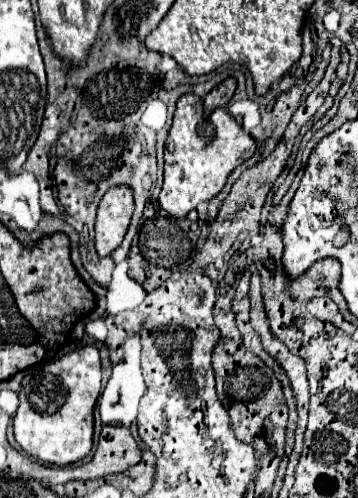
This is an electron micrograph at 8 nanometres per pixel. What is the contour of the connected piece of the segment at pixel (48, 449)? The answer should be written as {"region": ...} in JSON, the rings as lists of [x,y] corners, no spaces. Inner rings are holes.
{"region":[[[94,346],[72,350],[56,362],[30,368],[22,380],[20,406],[14,416],[14,438],[20,448],[28,456],[56,466],[82,460],[92,448],[92,412],[100,396],[100,378],[100,354]]]}

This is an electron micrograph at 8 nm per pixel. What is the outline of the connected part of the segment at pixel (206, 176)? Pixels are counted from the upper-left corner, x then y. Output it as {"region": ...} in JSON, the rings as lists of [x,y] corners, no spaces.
{"region":[[[182,94],[176,102],[174,122],[164,144],[164,186],[160,192],[160,206],[174,218],[184,218],[200,202],[214,198],[226,184],[228,174],[256,152],[256,140],[242,130],[242,126],[224,110],[216,108],[208,118],[202,114],[202,100],[196,94]]]}

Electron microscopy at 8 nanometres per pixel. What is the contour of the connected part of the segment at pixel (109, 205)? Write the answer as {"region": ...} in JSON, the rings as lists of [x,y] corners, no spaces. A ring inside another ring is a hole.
{"region":[[[114,186],[104,194],[96,216],[96,252],[100,258],[112,254],[120,246],[132,212],[134,200],[128,186]]]}

